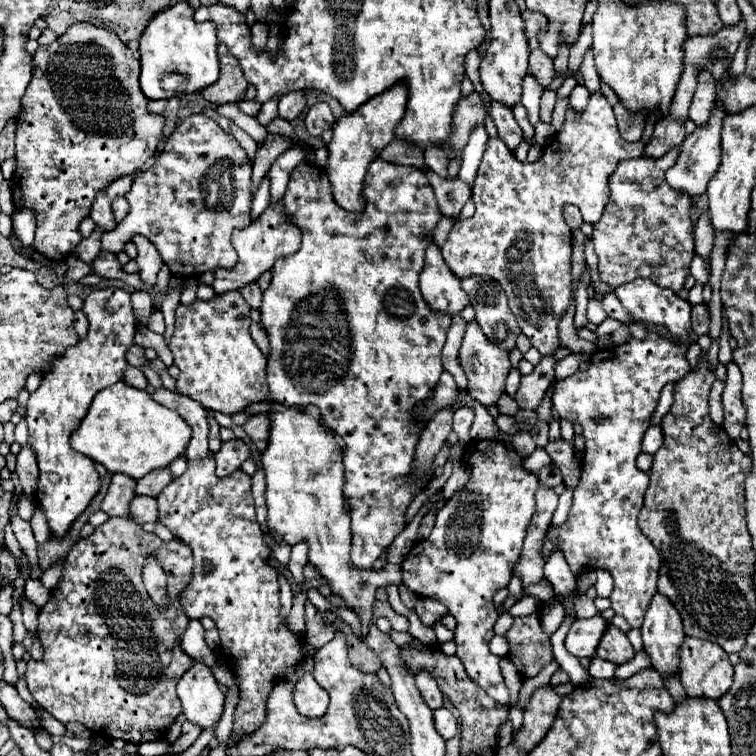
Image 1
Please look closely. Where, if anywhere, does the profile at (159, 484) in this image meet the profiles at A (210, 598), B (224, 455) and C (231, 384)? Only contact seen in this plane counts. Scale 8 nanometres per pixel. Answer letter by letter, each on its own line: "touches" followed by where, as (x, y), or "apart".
A: touches (165, 488)
B: apart
C: apart

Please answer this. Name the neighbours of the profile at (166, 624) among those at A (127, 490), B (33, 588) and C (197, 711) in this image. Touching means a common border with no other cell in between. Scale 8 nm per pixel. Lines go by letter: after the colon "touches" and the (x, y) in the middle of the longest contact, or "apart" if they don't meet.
A: touches (121, 517)
B: touches (46, 601)
C: touches (176, 688)

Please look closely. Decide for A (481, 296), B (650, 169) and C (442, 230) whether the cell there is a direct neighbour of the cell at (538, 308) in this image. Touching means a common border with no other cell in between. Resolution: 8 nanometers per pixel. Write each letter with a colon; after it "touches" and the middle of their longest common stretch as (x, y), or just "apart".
A: touches (503, 291)
B: touches (608, 185)
C: touches (449, 232)

